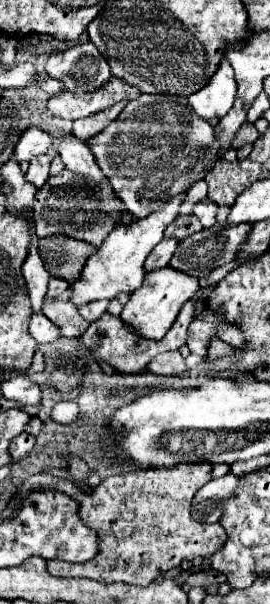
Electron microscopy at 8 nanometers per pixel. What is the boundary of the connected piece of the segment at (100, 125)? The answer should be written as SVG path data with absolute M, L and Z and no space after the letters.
M121 100L121 102L117 102L115 106L105 108L105 110L101 110L101 112L93 114L93 116L75 120L75 122L73 122L73 134L75 134L77 138L81 138L81 140L89 140L91 136L99 134L109 122L113 122L113 120L121 114L121 108L123 108L127 102L129 102L129 100Z

